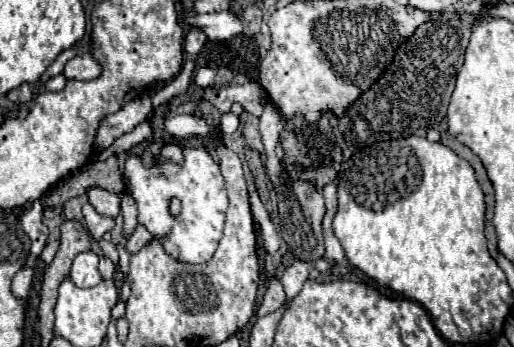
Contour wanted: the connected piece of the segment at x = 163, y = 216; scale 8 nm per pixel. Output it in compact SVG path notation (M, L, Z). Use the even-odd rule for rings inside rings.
M200 146L200 148L184 148L184 164L164 164L164 166L152 166L144 168L138 156L128 156L126 160L126 170L124 176L128 178L128 192L136 198L138 204L138 222L148 228L148 232L156 238L164 238L164 248L170 256L176 256L176 260L200 264L208 262L212 254L218 248L218 242L222 238L222 228L224 228L224 216L228 208L228 198L226 198L226 188L224 188L224 178L220 174L218 164L212 160L212 156ZM176 196L182 200L182 214L172 218L168 212L170 198Z

